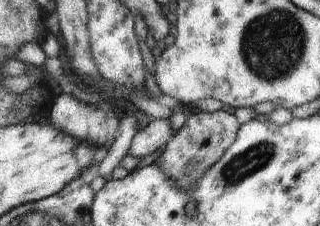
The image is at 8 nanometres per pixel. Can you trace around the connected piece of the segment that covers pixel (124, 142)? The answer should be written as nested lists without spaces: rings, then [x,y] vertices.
[[[122,115],[120,121],[118,121],[118,137],[110,143],[106,157],[98,165],[98,177],[110,181],[112,169],[118,167],[120,161],[126,157],[126,153],[130,151],[130,145],[132,145],[132,139],[134,139],[136,133],[138,133],[136,119]]]

